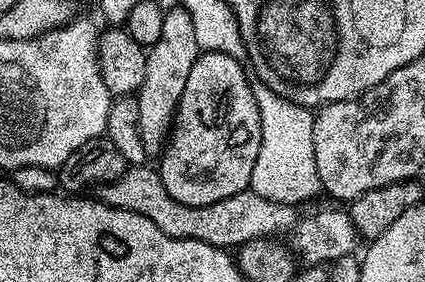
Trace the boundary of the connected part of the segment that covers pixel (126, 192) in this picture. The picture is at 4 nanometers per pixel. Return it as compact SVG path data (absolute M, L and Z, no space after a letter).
M145 163L128 167L120 178L101 184L98 189L99 200L122 211L146 215L146 219L150 219L154 227L162 227L162 231L166 231L166 235L174 239L194 239L225 251L250 239L280 235L276 233L287 234L298 221L297 206L271 201L253 193L251 188L243 189L238 195L230 195L230 199L218 199L218 203L209 205L178 203L178 199L174 199L174 195L166 191L159 172L153 166L151 169L150 165Z

